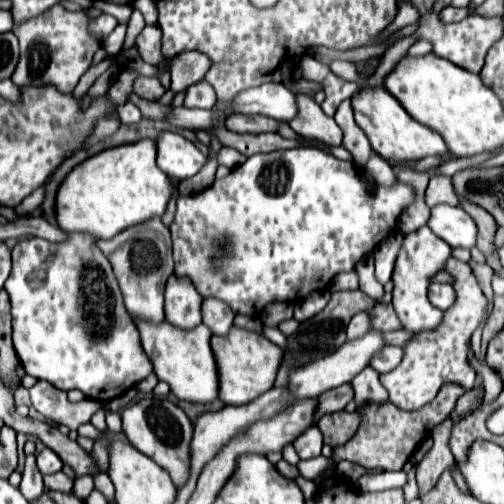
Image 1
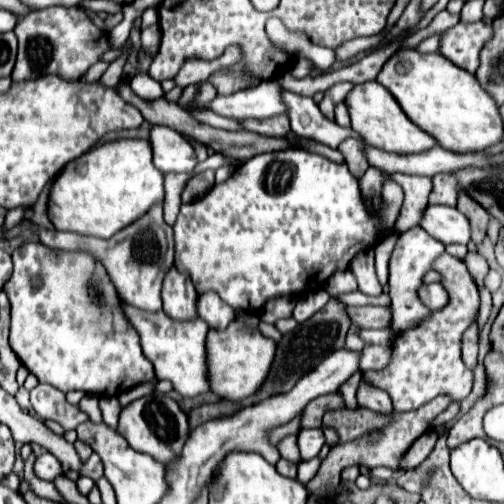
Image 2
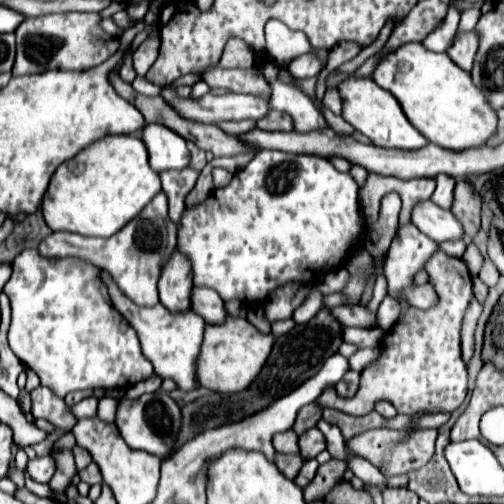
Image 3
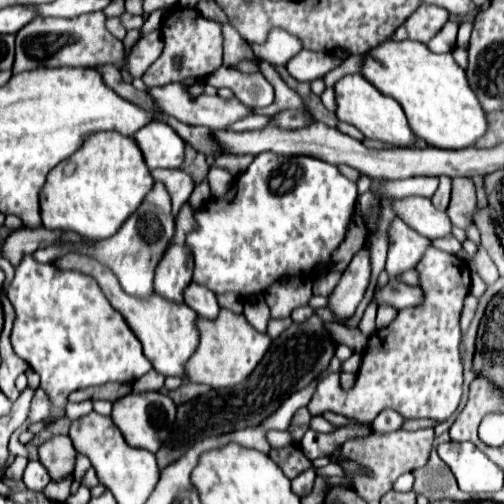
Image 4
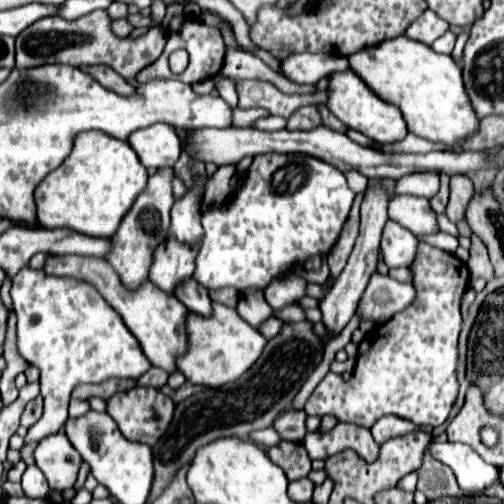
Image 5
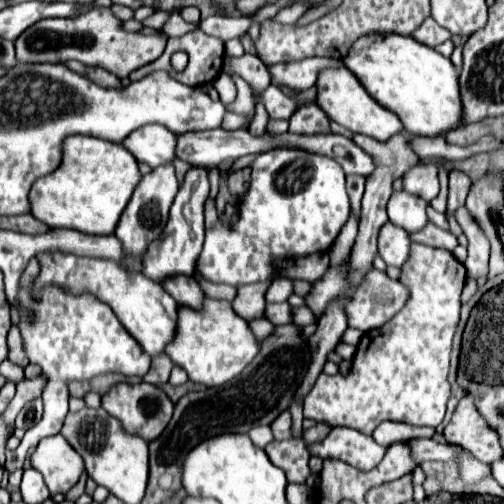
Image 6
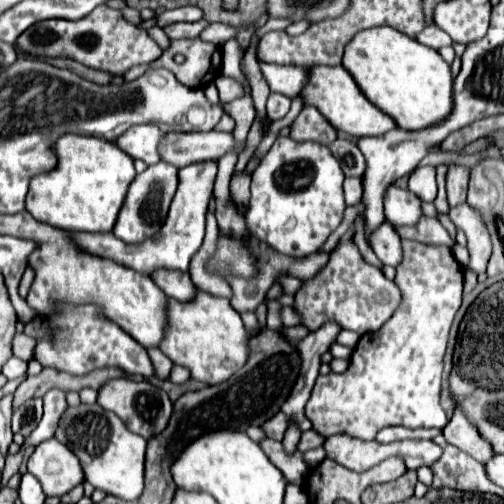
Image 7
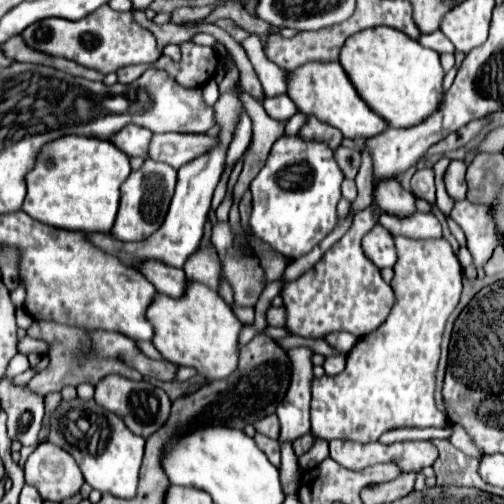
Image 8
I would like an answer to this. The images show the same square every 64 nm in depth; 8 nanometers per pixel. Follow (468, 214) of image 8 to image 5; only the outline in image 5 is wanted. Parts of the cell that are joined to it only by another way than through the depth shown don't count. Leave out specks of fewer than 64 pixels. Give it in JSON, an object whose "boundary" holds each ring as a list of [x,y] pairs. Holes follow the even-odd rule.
{"boundary":[[[472,234],[470,240],[472,240],[470,258],[468,258],[468,262],[466,262],[466,266],[468,266],[468,270],[470,270],[470,276],[472,276],[472,278],[492,280],[492,278],[494,278],[494,272],[492,272],[490,260],[488,260],[486,244],[484,244],[476,234]]]}

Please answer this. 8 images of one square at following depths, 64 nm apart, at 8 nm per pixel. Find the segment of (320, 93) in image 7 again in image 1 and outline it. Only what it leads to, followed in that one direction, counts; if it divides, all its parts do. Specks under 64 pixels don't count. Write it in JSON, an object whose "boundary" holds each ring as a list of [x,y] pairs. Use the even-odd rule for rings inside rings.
{"boundary":[[[364,86],[352,96],[352,110],[354,110],[354,120],[360,124],[360,128],[368,134],[370,146],[376,154],[380,154],[386,160],[396,160],[396,162],[408,162],[408,160],[420,160],[426,156],[446,156],[446,144],[440,134],[434,130],[422,126],[416,122],[400,104],[398,100],[386,92],[382,86]]]}

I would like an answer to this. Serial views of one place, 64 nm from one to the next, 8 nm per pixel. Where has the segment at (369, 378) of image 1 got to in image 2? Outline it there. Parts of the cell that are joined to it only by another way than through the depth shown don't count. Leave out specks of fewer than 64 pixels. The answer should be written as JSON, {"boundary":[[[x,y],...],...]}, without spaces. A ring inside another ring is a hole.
{"boundary":[[[360,382],[360,388],[358,388],[358,402],[364,404],[364,408],[370,408],[382,414],[388,414],[394,410],[390,396],[386,396],[382,390],[370,390],[370,386],[366,388],[364,382]]]}

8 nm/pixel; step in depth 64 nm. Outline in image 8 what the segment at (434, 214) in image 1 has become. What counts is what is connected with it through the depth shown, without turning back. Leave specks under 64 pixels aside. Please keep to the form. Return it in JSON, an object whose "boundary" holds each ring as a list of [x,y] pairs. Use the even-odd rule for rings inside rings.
{"boundary":[[[396,178],[384,180],[384,184],[376,188],[374,200],[380,206],[380,210],[396,214],[396,216],[410,216],[416,212],[414,194],[404,190]]]}

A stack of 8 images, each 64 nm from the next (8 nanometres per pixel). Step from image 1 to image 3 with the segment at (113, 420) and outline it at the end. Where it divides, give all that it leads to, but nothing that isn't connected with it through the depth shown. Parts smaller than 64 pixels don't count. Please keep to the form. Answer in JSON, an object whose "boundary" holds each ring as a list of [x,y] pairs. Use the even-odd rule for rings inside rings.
{"boundary":[[[108,396],[100,398],[100,400],[98,400],[98,418],[102,418],[104,422],[114,422],[116,406],[118,406],[118,400],[108,398]]]}

